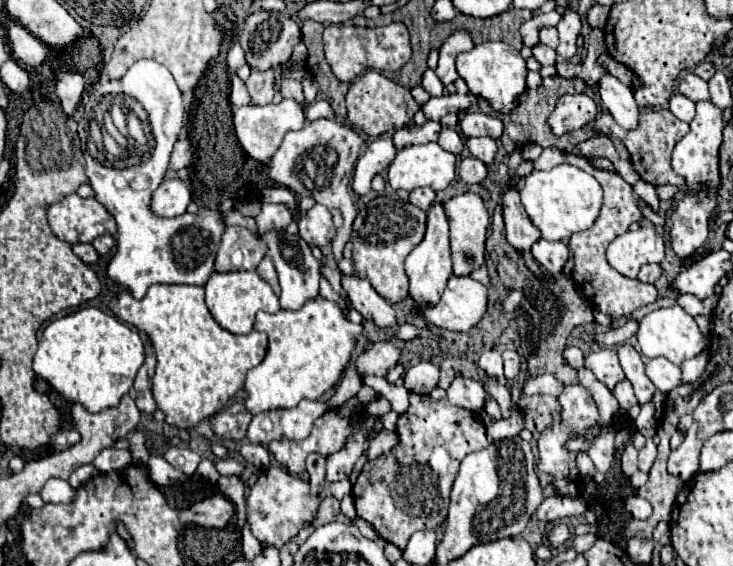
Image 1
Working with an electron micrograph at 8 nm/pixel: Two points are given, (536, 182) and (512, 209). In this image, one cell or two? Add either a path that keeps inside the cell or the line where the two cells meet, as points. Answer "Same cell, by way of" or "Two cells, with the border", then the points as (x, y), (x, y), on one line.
Two cells, with the border (517, 187), (521, 203), (529, 219), (541, 231), (542, 238)

